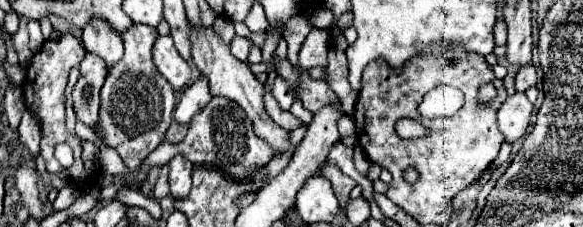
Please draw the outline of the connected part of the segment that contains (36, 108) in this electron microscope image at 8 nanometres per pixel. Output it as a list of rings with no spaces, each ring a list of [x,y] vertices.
[[[63,35],[59,41],[45,41],[41,51],[31,59],[31,65],[27,67],[27,83],[25,83],[25,103],[27,109],[39,119],[41,123],[41,157],[45,159],[47,171],[49,173],[59,173],[63,171],[59,161],[55,159],[53,151],[59,143],[73,143],[73,165],[67,169],[67,173],[71,175],[71,179],[77,183],[81,183],[87,175],[83,171],[83,161],[81,161],[81,139],[79,137],[71,137],[65,129],[65,87],[69,81],[69,71],[79,65],[85,57],[85,49],[83,45],[73,37],[73,35]]]

